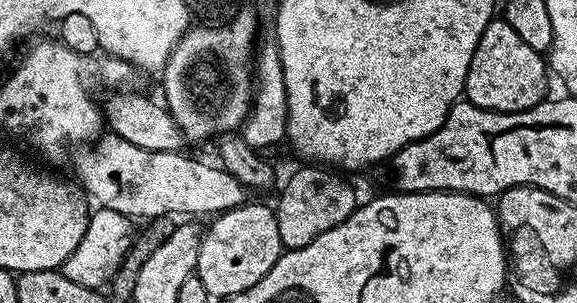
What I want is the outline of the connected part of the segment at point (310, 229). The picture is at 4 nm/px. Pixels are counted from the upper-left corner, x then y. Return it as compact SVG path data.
M324 166L300 167L304 168L298 169L285 182L280 197L274 203L278 238L282 238L285 249L310 246L310 242L314 242L318 234L326 234L326 230L334 230L338 222L346 222L346 218L350 218L350 214L358 206L351 182L343 180L339 171L329 170Z

